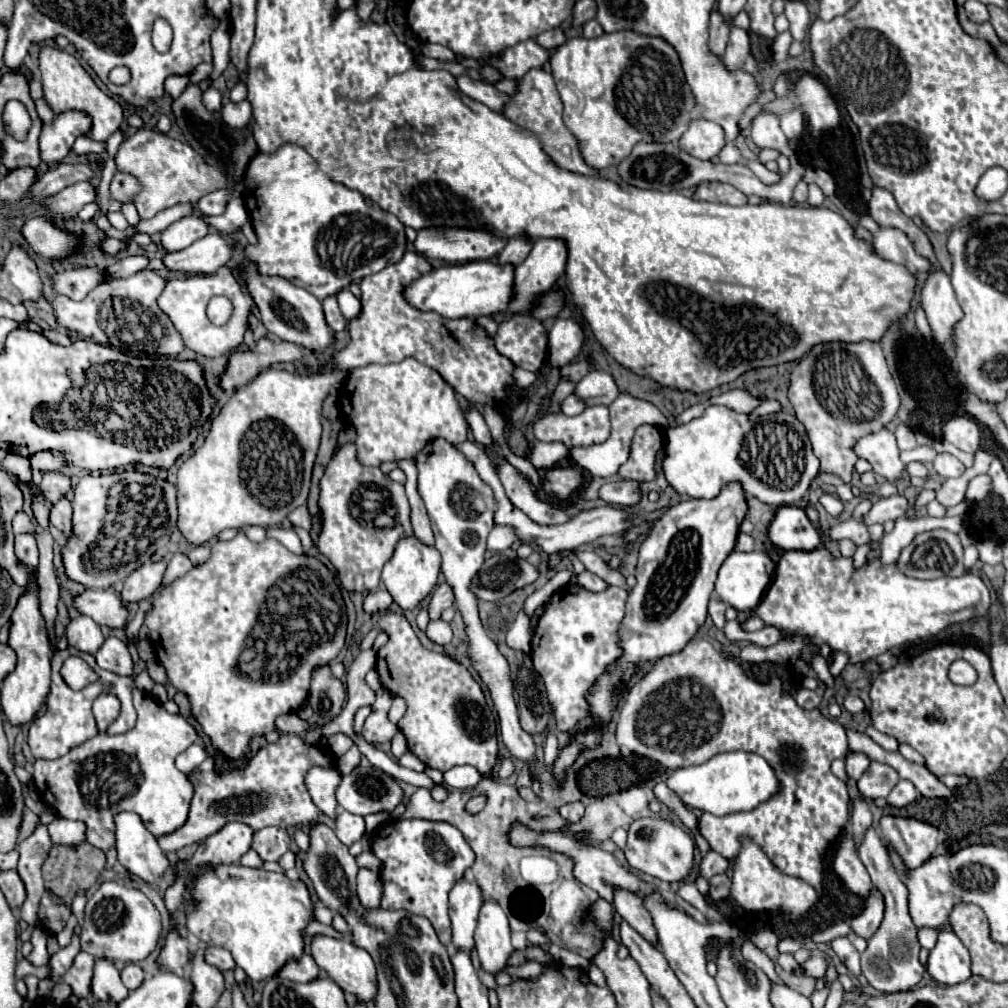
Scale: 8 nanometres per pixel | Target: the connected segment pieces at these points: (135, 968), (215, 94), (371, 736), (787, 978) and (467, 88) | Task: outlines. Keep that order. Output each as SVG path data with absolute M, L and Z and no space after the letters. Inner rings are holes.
M125 964L125 968L121 970L121 980L127 986L127 990L135 990L139 988L139 984L145 980L145 972L141 970L139 964Z
M209 86L205 92L203 92L203 102L209 110L221 110L221 92L213 86Z
M379 688L377 690L377 698L373 704L371 714L365 720L363 726L363 738L371 744L381 744L381 742L389 742L395 732L399 730L395 724L391 724L391 720L387 720L387 708L391 706L391 692L387 692L387 688Z
M775 964L775 968L777 968L777 974L781 976L781 980L789 986L789 988L795 988L797 992L799 990L815 990L815 980L813 978L809 978L809 976L805 976L805 974L789 974L789 972L783 972L777 964Z
M459 76L457 86L465 96L485 104L487 108L491 108L495 112L499 112L499 108L503 108L503 104L509 100L509 96L499 92L495 86L481 82L481 80L471 80L469 76Z

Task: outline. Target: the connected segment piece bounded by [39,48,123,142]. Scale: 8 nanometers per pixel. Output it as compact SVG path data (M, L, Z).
M43 48L39 52L39 68L41 68L45 102L53 112L69 112L69 110L87 112L91 116L91 128L87 132L87 138L97 142L107 142L107 138L119 130L123 122L123 108L91 80L91 76L85 72L85 68L79 64L75 56L57 48Z

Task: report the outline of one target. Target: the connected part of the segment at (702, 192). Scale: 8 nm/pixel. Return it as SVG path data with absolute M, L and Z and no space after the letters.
M707 182L699 184L693 192L695 200L705 200L705 202L721 202L721 204L731 204L731 206L743 206L747 204L747 196L733 188L731 184L719 184L719 182Z

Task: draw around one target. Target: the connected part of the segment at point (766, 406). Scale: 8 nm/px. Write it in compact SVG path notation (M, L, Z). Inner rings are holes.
M767 400L751 412L751 420L755 420L761 416L767 416L772 413L780 412L781 409L782 406L778 401Z

